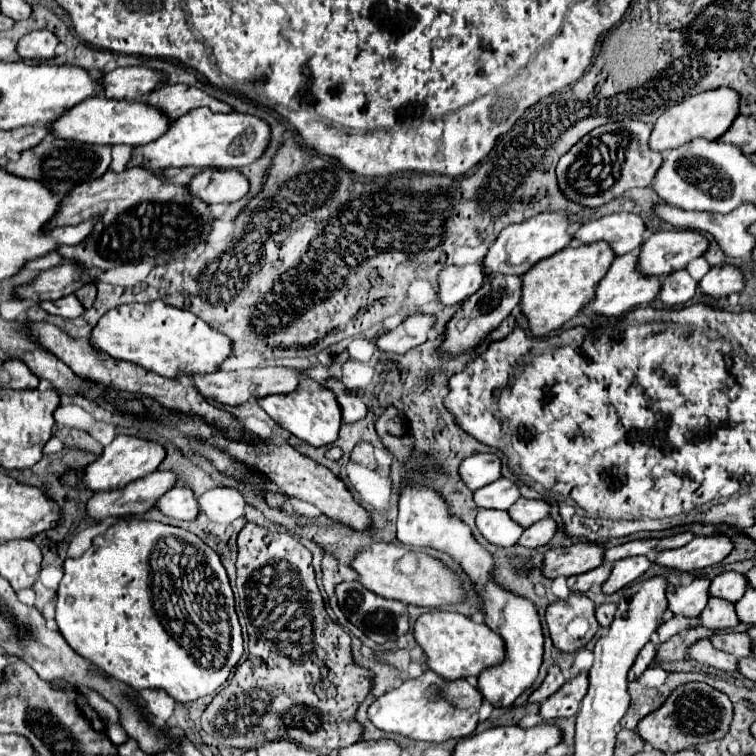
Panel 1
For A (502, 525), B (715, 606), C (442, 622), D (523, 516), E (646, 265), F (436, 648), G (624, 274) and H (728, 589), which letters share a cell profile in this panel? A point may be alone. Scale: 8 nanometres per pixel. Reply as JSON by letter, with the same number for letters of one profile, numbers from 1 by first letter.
{"A":1,"B":2,"C":3,"D":4,"E":5,"F":3,"G":6,"H":7}

